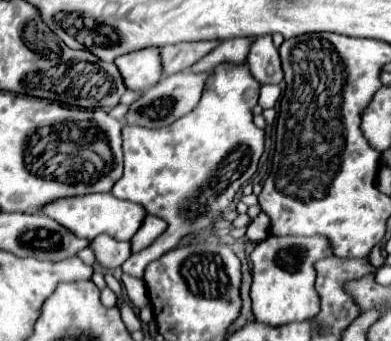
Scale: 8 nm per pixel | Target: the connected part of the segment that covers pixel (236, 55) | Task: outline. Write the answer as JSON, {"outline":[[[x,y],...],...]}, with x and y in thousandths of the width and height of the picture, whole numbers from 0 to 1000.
{"outline":[[[619,109],[619,114],[583,114],[583,120],[563,126],[542,155],[532,155],[532,161],[517,167],[512,179],[501,179],[481,208],[491,208],[491,214],[537,208],[542,196],[552,196],[552,191],[568,185],[568,179],[624,191],[624,185],[629,185],[634,144],[639,144],[639,126],[634,126],[634,120],[639,120],[639,114],[629,114],[629,109]]]}

